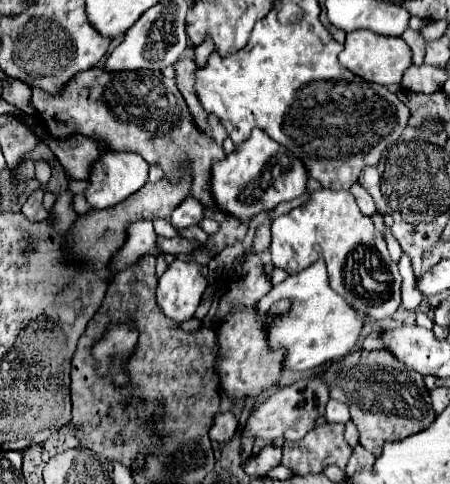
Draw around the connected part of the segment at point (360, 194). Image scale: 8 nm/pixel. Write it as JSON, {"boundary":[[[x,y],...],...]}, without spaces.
{"boundary":[[[357,183],[357,185],[353,185],[353,189],[351,189],[351,193],[353,193],[353,197],[355,197],[355,201],[357,201],[357,205],[359,205],[359,209],[365,213],[365,215],[369,215],[369,217],[373,217],[375,213],[377,213],[377,209],[375,209],[375,203],[373,203],[373,199],[371,199],[371,195]]]}

